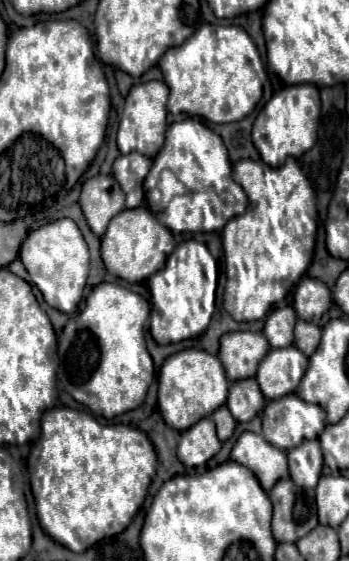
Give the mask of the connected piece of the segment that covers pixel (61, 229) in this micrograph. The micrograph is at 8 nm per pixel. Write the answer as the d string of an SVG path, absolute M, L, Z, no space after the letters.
M63 217L31 231L21 245L19 259L23 261L31 281L43 293L47 305L63 313L73 313L77 309L89 273L89 251L79 227L71 219Z

